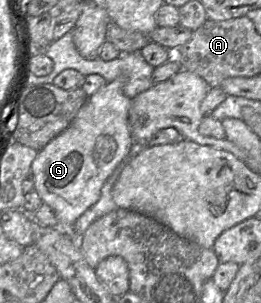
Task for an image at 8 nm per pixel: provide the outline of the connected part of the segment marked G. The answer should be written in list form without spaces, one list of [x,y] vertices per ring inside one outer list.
[[[119,76],[89,96],[70,126],[39,150],[31,164],[34,190],[39,194],[42,202],[55,211],[58,225],[54,228],[59,228],[67,236],[73,236],[76,220],[98,201],[105,181],[125,160],[134,143],[128,123],[131,99],[123,93],[123,87],[126,83],[127,78]]]

